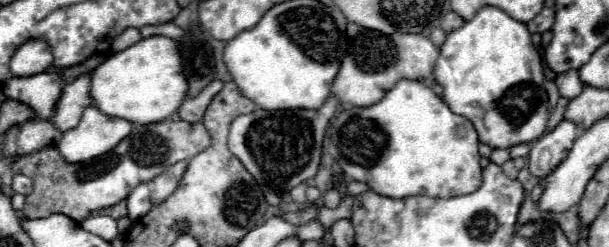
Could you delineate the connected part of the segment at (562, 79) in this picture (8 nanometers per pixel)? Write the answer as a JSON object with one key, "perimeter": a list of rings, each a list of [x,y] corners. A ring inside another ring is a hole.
{"perimeter":[[[574,69],[556,75],[554,81],[556,81],[556,85],[558,85],[560,95],[566,97],[566,99],[574,99],[574,97],[580,95],[580,91],[582,91],[582,83],[580,83],[580,79],[578,79],[578,71],[574,71]]]}

